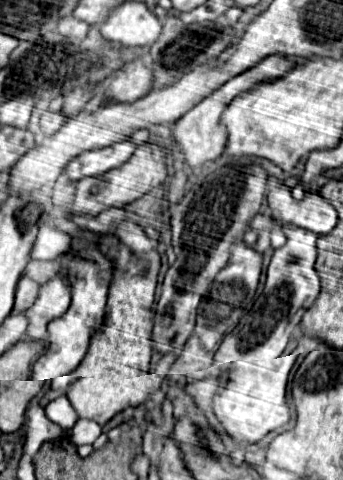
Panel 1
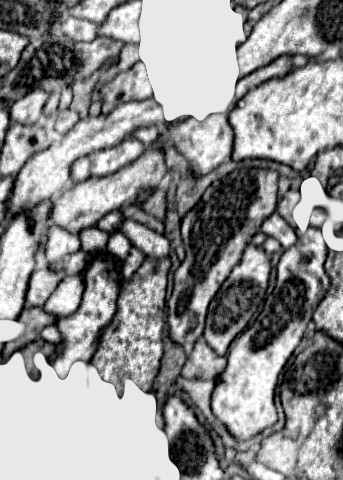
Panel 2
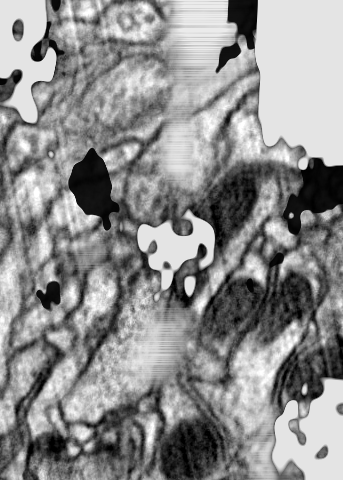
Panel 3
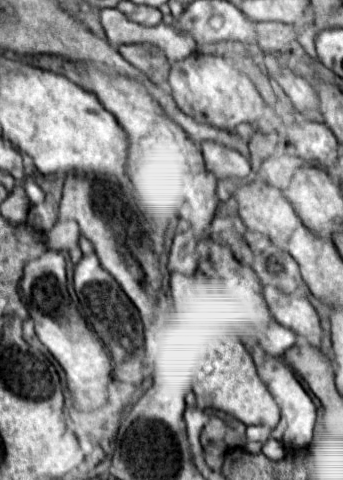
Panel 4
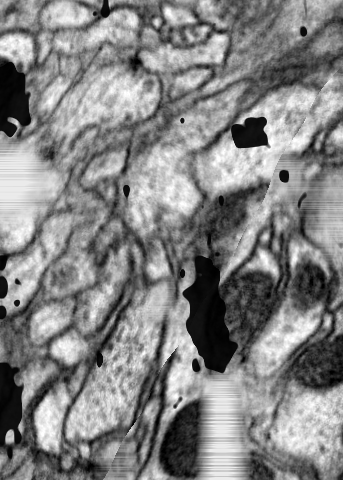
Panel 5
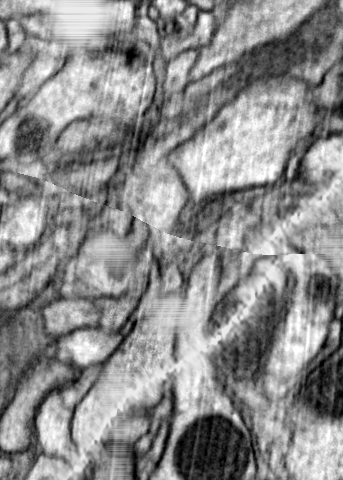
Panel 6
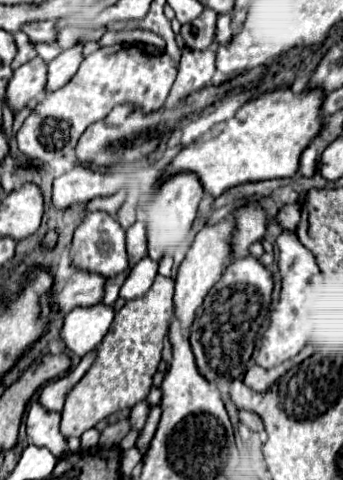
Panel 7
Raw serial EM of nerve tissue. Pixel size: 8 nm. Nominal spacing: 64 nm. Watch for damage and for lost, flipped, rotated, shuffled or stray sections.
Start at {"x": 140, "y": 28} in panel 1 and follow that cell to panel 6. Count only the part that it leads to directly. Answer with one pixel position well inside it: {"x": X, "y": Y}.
{"x": 117, "y": 15}

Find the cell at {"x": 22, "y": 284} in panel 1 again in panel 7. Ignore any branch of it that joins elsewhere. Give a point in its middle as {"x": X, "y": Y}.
{"x": 100, "y": 247}

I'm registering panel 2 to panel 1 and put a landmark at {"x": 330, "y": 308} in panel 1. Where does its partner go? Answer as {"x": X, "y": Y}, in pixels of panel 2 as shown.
{"x": 340, "y": 307}

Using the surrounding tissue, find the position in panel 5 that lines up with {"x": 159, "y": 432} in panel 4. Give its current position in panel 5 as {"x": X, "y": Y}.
{"x": 189, "y": 418}

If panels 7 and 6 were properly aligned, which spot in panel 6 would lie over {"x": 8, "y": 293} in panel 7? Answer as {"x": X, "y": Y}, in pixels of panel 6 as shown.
{"x": 11, "y": 303}

